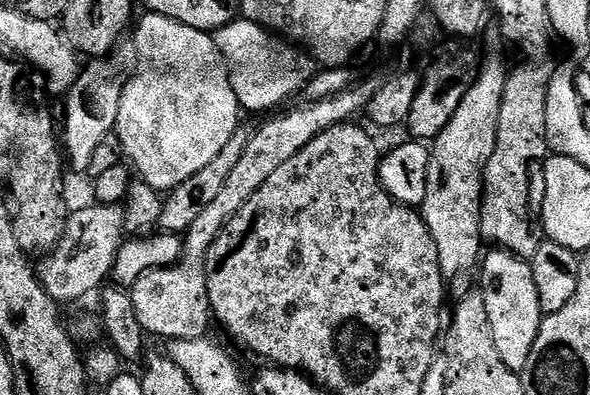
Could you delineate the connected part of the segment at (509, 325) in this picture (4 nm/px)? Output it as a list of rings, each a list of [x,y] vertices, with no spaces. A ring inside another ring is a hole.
[[[494,248],[481,259],[481,270],[480,289],[488,308],[488,321],[492,324],[496,353],[500,360],[504,360],[504,364],[508,364],[508,368],[521,372],[528,364],[528,356],[532,356],[532,344],[536,344],[536,336],[544,317],[532,268],[527,259],[518,258],[507,250]]]

